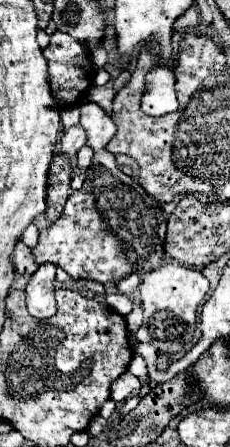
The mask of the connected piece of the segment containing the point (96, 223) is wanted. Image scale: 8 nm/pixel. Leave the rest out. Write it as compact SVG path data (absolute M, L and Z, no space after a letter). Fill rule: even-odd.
M90 101L82 103L80 111L80 125L88 133L86 145L92 147L94 157L82 189L68 197L66 207L54 225L40 229L38 245L32 249L34 261L38 265L54 263L72 277L96 279L100 283L116 283L138 269L144 269L144 273L154 271L164 259L168 215L134 177L124 175L116 167L114 155L104 149L116 135L116 125L110 115Z

